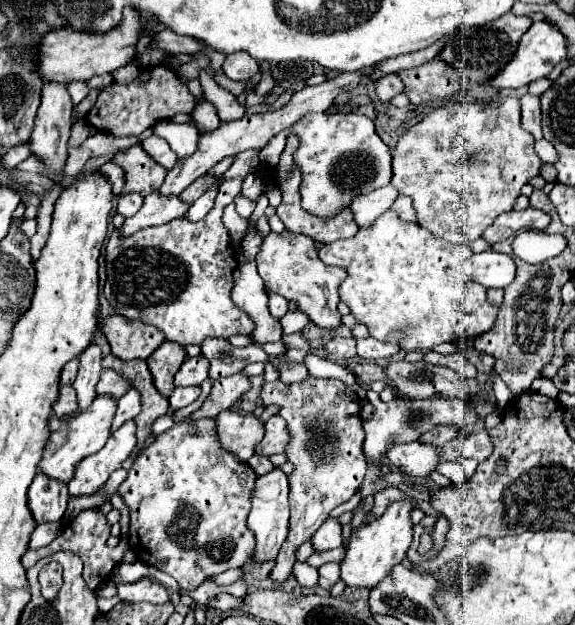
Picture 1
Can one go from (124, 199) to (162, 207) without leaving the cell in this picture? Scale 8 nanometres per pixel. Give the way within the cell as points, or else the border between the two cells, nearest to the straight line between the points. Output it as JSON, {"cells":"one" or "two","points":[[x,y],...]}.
{"cells":"two","points":[[126,217],[134,216],[142,208],[142,205],[144,204],[144,197]]}

